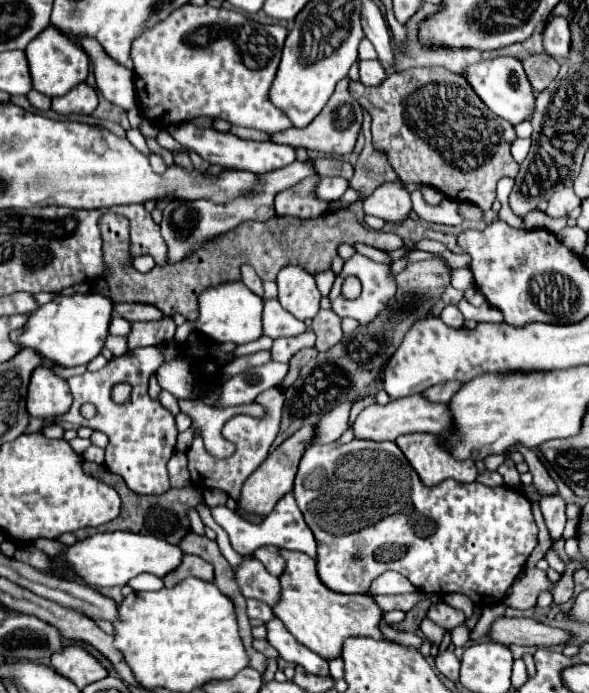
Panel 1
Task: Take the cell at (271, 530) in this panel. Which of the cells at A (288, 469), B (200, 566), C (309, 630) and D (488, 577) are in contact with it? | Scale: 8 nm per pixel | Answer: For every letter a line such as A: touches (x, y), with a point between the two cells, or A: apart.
A: touches (276, 503)
B: apart
C: touches (298, 551)
D: touches (306, 524)

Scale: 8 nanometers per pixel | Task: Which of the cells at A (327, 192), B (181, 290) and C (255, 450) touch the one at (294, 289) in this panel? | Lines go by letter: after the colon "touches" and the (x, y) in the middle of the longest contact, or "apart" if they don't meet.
A: apart
B: touches (294, 264)
C: apart

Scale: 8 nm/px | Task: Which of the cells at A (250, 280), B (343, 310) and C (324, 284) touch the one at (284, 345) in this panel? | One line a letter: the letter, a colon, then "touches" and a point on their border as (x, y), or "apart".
A: apart
B: apart
C: apart

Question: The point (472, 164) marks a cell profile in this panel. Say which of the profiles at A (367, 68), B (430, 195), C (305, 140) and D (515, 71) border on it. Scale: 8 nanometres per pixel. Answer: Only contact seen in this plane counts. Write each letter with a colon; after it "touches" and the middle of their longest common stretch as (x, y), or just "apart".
A: touches (377, 85)
B: touches (429, 185)
C: touches (353, 97)
D: touches (484, 103)

